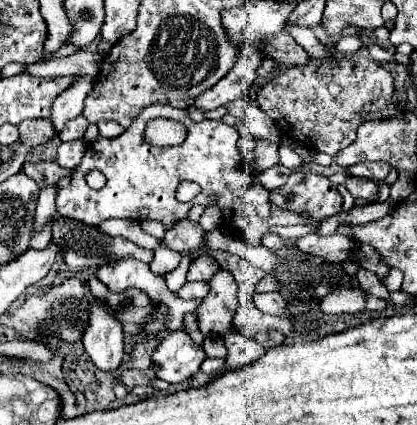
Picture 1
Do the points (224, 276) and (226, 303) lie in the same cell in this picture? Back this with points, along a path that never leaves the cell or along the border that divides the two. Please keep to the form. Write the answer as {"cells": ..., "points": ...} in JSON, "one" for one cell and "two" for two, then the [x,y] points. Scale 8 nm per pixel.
{"cells":"one","points":[[227,290]]}

